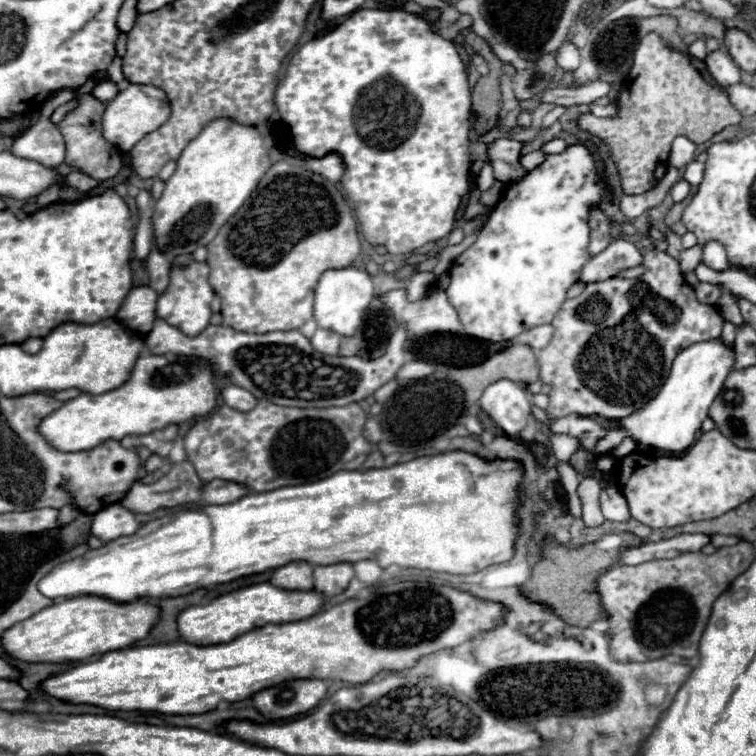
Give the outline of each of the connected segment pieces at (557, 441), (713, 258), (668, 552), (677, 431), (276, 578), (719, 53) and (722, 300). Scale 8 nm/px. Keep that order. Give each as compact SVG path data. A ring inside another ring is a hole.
M540 424L540 428L550 436L550 444L554 450L554 456L560 462L570 462L571 455L576 452L576 448L580 446L580 440L572 438L572 436L564 436L564 434L550 434L548 428L544 424Z
M710 240L702 246L702 262L708 264L710 268L716 268L716 270L724 270L730 266L724 246L716 240Z
M680 534L680 536L660 540L654 544L644 544L638 548L624 550L620 554L618 564L642 564L642 562L656 560L656 558L676 558L686 552L702 550L706 544L710 544L710 540L712 538L706 534Z
M720 338L696 342L674 358L672 370L660 392L654 400L650 400L636 416L628 416L624 420L618 420L622 424L622 430L614 430L614 424L608 420L596 418L602 426L610 428L608 436L596 444L596 454L608 454L612 448L616 448L624 436L632 436L636 442L654 446L658 450L680 454L686 448L690 448L696 440L696 432L702 426L702 420L708 416L708 408L718 396L728 372L734 368L736 354L732 346L726 346Z
M290 562L272 572L270 584L286 590L310 590L314 586L312 566L308 562Z
M714 50L706 56L706 66L708 72L712 74L712 78L722 86L728 88L732 84L740 84L742 82L742 70L738 68L738 64L724 52L724 50Z
M722 294L716 302L720 314L724 316L724 320L730 320L734 324L742 324L742 314L740 314L740 308L738 308L738 300L732 296L732 294Z

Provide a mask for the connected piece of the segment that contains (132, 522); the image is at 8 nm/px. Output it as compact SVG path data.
M120 504L102 508L100 512L96 512L92 522L92 534L104 542L116 540L120 536L132 536L132 532L136 532L138 528L140 524L136 522L134 514L122 508Z

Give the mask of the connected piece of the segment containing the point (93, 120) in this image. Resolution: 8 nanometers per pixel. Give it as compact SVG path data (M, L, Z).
M80 94L76 96L76 100L78 100L78 106L70 110L64 116L64 120L58 124L66 142L66 164L86 172L96 180L108 180L120 172L122 156L120 156L120 150L114 148L102 136L102 114L106 110L106 102L94 98L92 94Z

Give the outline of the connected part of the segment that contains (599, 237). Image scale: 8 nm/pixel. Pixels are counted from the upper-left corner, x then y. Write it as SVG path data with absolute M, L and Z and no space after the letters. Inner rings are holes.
M594 208L590 216L590 252L592 254L602 252L610 244L612 230L614 230L614 222L600 208Z

